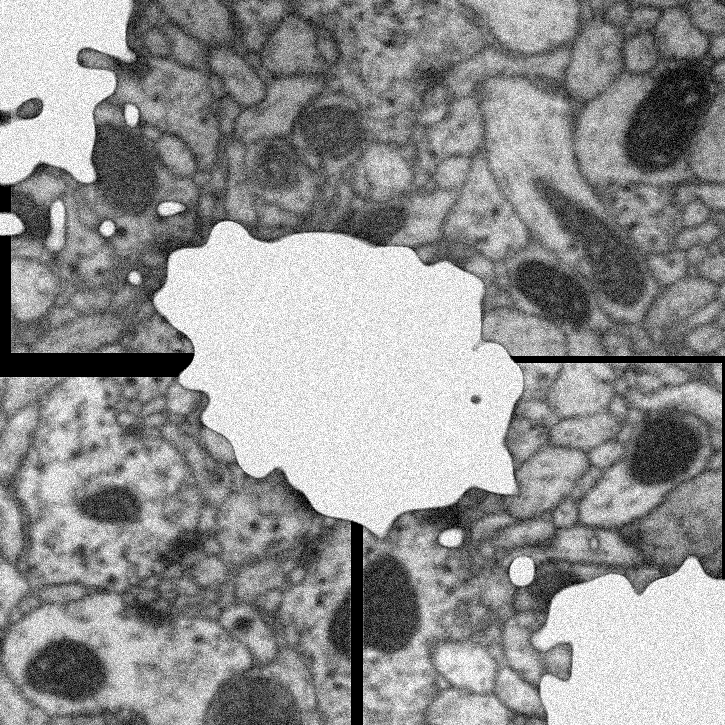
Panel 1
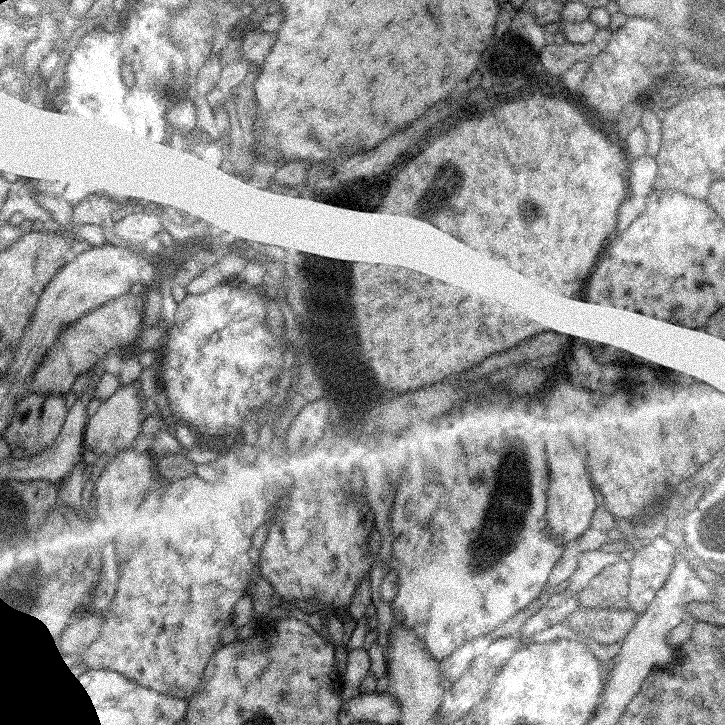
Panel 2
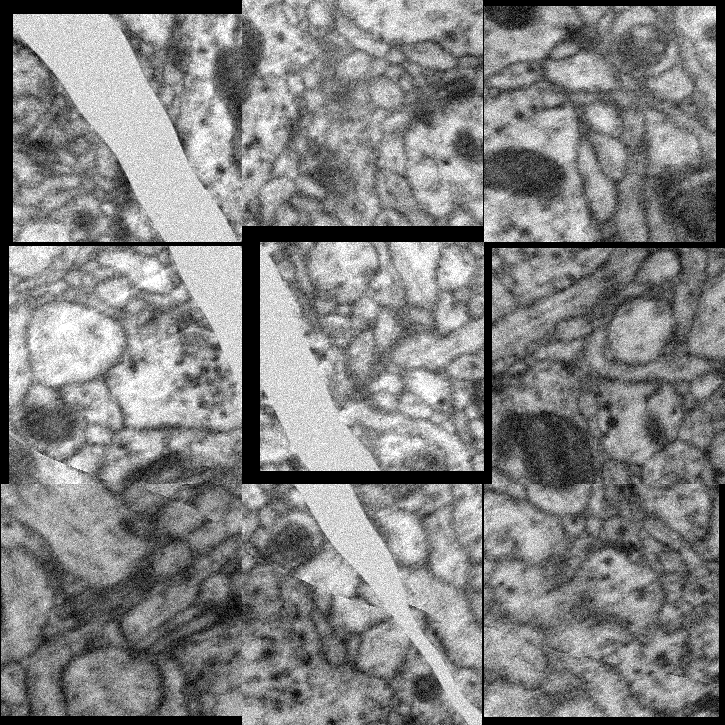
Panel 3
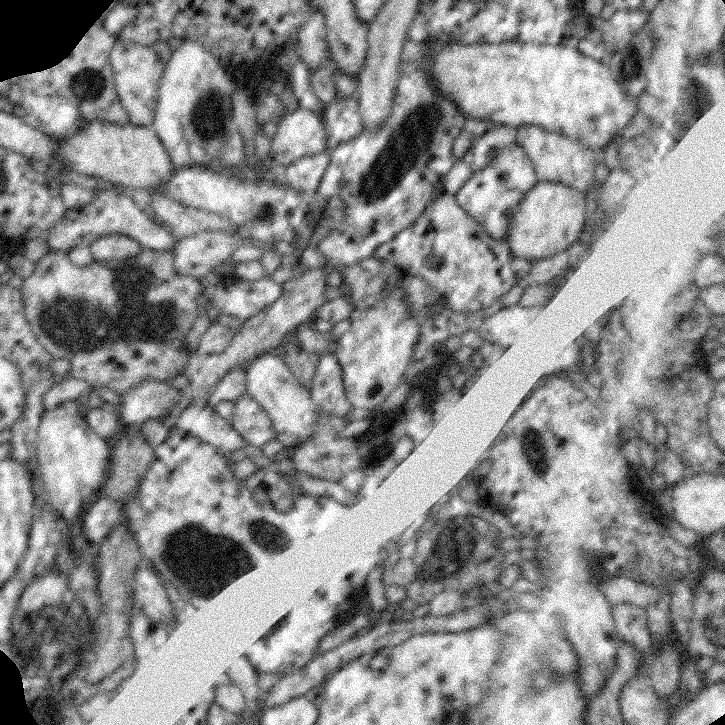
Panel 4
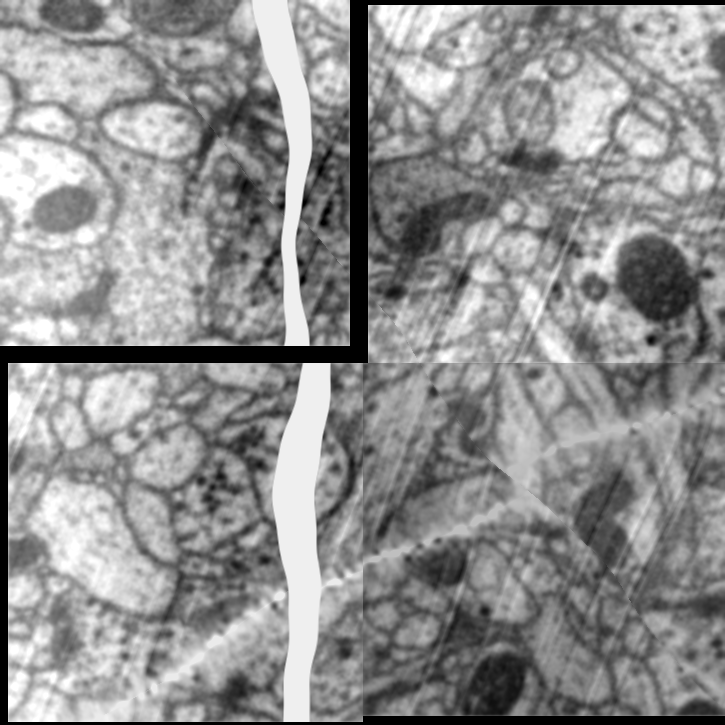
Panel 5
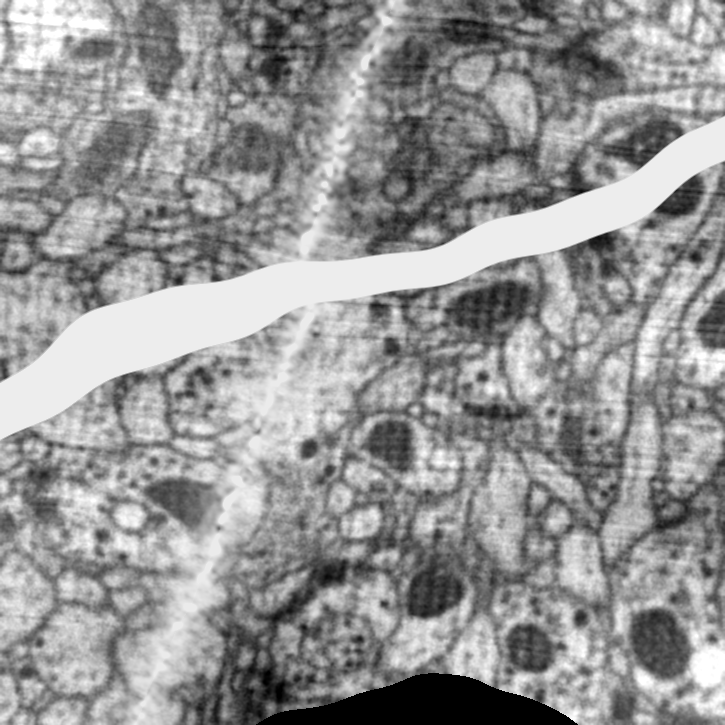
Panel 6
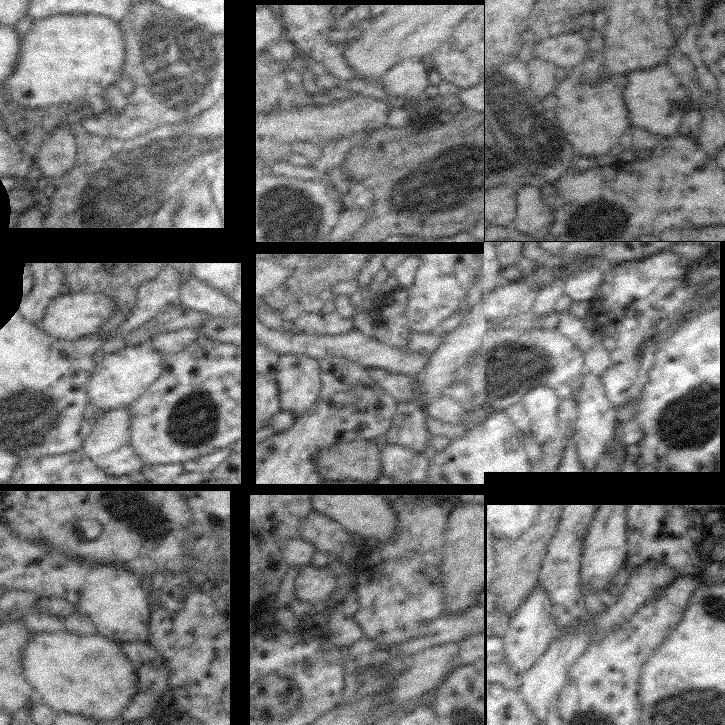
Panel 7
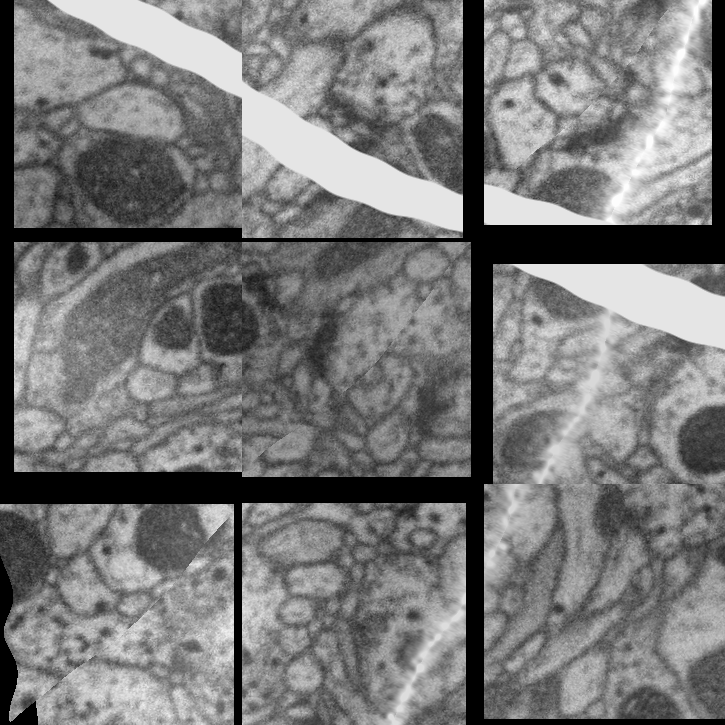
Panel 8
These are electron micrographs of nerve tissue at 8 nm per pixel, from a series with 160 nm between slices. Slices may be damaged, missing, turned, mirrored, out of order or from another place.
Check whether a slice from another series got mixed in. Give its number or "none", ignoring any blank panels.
2

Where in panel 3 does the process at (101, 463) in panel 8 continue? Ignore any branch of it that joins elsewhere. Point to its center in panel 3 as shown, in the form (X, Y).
(66, 342)

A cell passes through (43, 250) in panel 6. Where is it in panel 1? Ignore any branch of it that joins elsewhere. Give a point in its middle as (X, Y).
(542, 482)

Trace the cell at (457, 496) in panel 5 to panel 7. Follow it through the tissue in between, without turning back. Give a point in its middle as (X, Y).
(359, 462)

